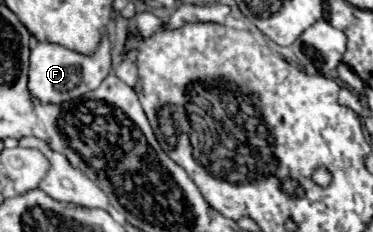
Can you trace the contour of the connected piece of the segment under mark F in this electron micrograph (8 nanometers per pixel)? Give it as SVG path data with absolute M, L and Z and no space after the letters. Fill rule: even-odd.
M104 36L94 56L82 56L60 44L40 42L30 52L30 72L28 72L28 92L42 104L62 104L74 100L90 90L96 90L102 80L110 74L110 44Z

